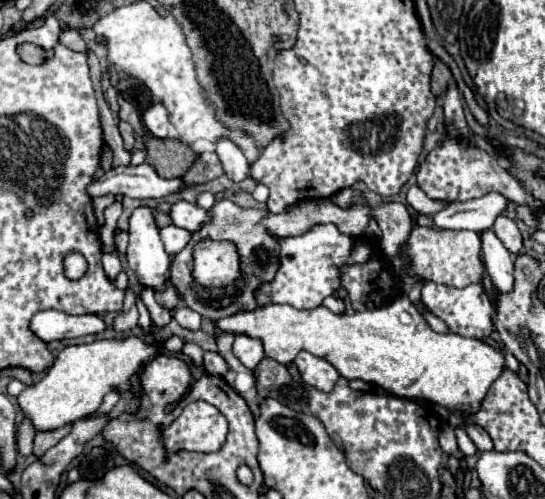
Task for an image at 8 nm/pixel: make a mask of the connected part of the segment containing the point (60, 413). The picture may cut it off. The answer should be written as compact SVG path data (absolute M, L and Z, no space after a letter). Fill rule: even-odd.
M129 334L123 338L67 346L59 352L55 364L47 370L43 380L25 388L17 396L19 406L23 408L25 416L31 418L35 430L55 430L93 414L101 406L105 394L109 394L111 390L117 390L119 394L129 392L131 378L143 368L145 362L155 358L161 348L165 348L167 352L181 352L183 346L185 340L175 334L163 342L147 342L141 336Z

